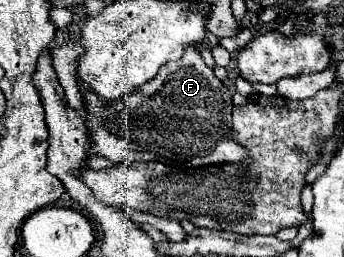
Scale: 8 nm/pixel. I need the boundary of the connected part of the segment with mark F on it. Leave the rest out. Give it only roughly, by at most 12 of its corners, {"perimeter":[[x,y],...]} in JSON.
{"perimeter":[[188,46],[120,102],[82,90],[90,154],[244,162],[232,96]]}

